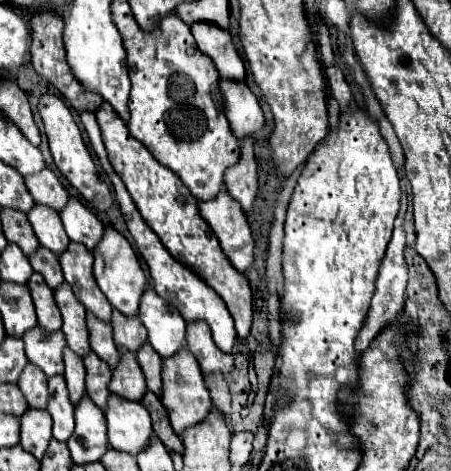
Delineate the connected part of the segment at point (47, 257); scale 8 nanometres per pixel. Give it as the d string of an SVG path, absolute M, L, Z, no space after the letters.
M38 246L36 252L30 256L30 264L36 272L40 272L50 288L56 288L58 284L64 282L62 278L62 268L58 264L58 256L54 252L48 252L44 246Z

